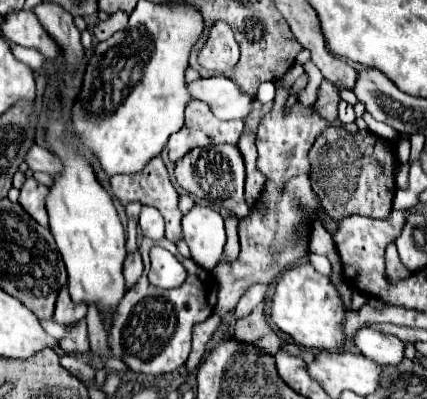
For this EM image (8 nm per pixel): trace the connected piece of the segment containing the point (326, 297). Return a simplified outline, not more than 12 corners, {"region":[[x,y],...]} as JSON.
{"region":[[308,263],[282,273],[270,321],[298,345],[342,349],[344,305]]}

